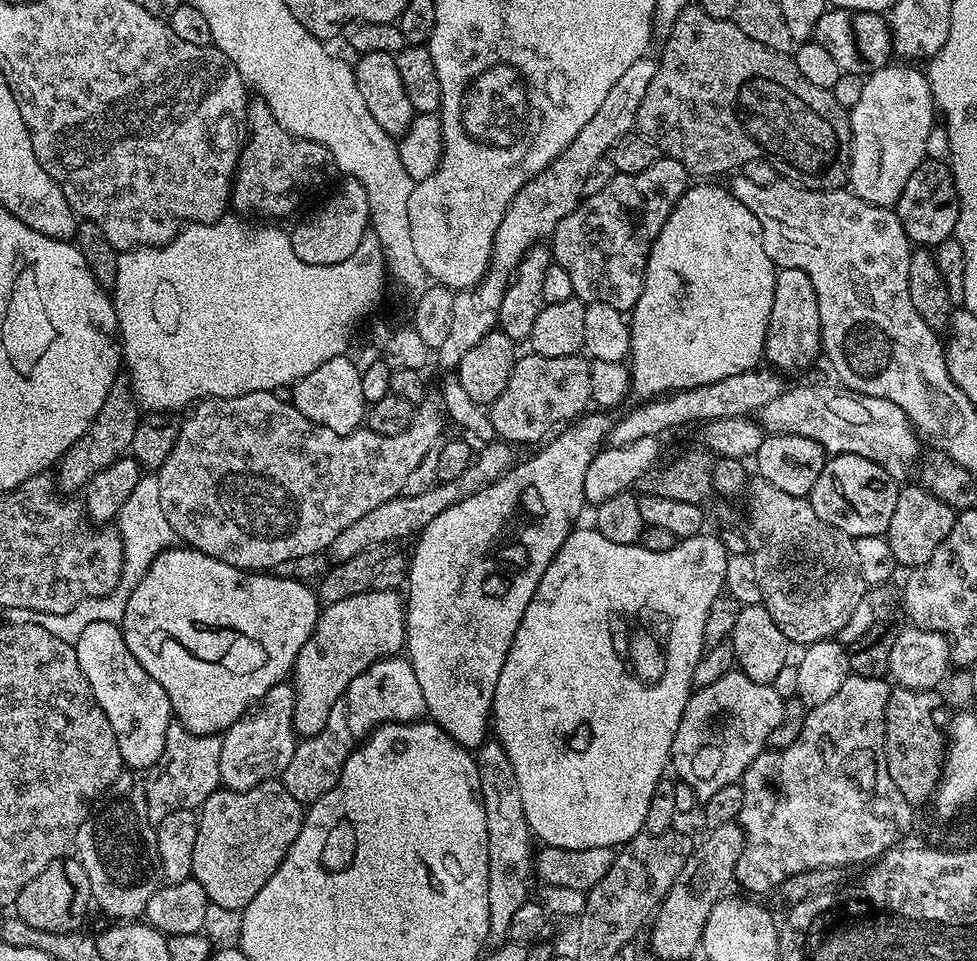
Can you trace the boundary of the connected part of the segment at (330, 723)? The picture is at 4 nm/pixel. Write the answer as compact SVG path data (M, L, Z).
M347 699L334 702L329 718L322 730L313 736L305 736L299 741L294 750L294 758L290 758L290 766L286 766L282 783L284 789L305 806L312 801L322 798L337 782L340 781L342 770L346 766L346 758L354 747L354 737L350 730L350 714Z

